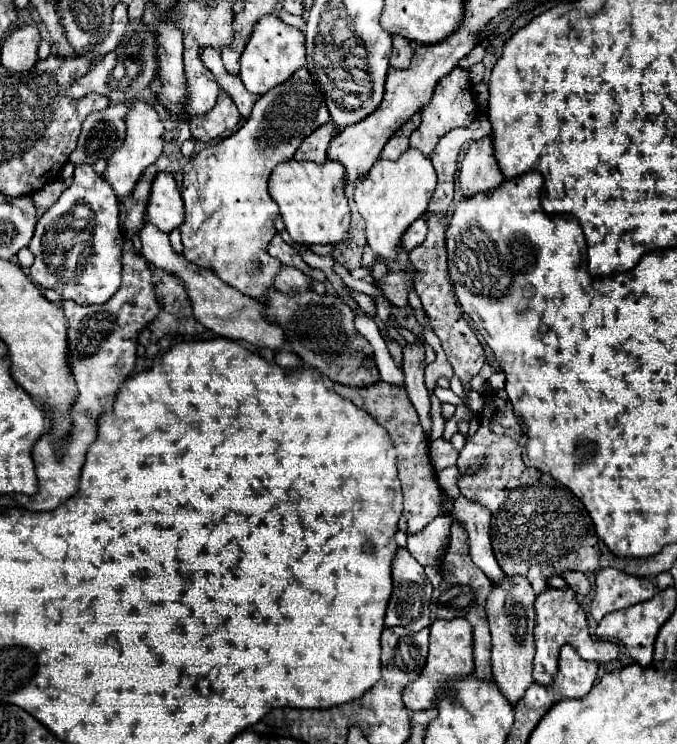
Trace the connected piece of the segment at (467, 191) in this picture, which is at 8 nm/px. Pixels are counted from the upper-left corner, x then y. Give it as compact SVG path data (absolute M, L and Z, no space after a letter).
M489 137L471 143L459 169L459 187L463 197L495 191L503 181L505 177L497 167L497 161L493 157L493 143Z

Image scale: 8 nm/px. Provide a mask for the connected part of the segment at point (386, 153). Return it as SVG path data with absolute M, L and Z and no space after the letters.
M415 113L383 147L381 157L389 159L389 161L397 161L401 157L401 153L405 153L409 149L409 135L419 127L419 113Z

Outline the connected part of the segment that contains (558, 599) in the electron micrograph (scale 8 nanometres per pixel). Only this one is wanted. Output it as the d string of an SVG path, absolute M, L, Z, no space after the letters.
M571 587L567 589L547 589L541 595L537 595L534 603L537 617L535 617L534 641L535 641L535 669L533 677L539 685L551 683L557 675L557 659L559 659L559 649L567 643L579 649L579 655L589 661L597 663L609 663L617 657L619 645L613 641L595 641L589 635L587 629L587 616L581 605L575 599L575 591Z

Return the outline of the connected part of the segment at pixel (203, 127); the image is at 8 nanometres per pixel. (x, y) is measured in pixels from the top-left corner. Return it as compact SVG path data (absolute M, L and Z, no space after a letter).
M225 91L219 93L217 105L211 111L207 111L205 115L197 115L189 121L191 135L193 139L199 141L209 141L213 137L225 135L233 131L239 123L241 123L241 115Z

